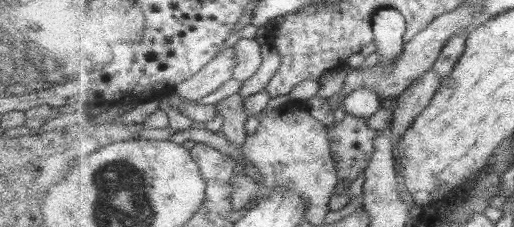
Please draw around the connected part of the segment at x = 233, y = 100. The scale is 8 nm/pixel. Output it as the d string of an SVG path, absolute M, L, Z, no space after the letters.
M234 94L228 96L225 100L216 103L215 109L225 119L225 125L221 129L226 137L232 141L236 148L243 150L246 135L246 122L248 122L248 114L246 114L246 98L242 94Z

